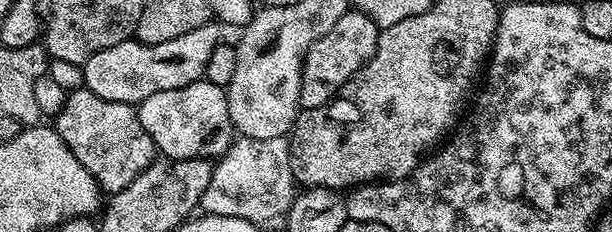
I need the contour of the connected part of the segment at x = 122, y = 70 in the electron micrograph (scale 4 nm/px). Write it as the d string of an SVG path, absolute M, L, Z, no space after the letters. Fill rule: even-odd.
M210 21L199 25L199 29L191 29L191 33L183 33L183 37L175 37L175 41L163 41L159 45L138 43L136 38L123 41L119 45L111 45L111 49L99 49L83 65L85 72L84 90L103 97L103 101L119 101L130 105L140 105L151 93L163 93L163 89L183 89L183 85L198 83L205 78L207 60L211 52L223 42L222 24Z

